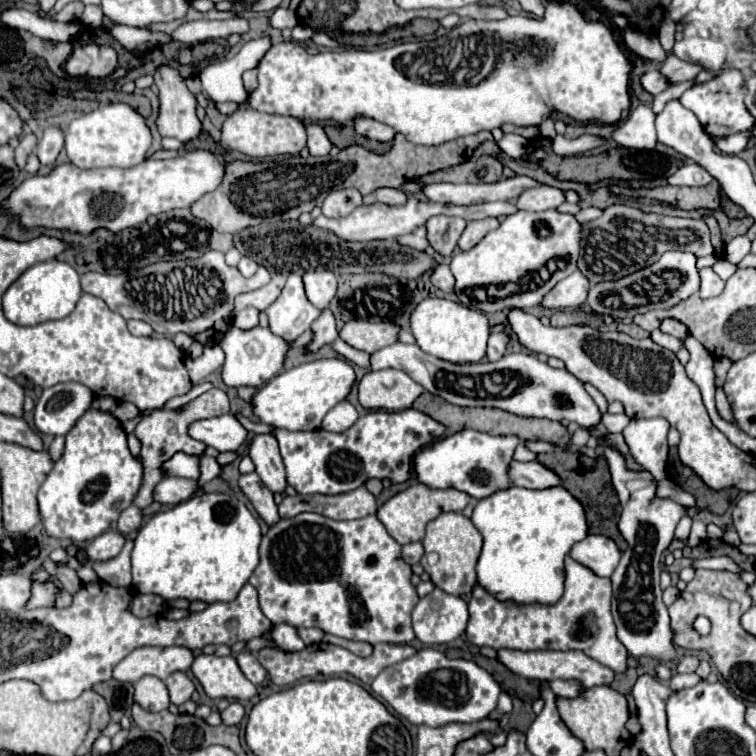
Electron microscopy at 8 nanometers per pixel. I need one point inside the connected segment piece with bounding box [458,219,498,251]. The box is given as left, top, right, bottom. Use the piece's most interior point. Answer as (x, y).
(475, 230)

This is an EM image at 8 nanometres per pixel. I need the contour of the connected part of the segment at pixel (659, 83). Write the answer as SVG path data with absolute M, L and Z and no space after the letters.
M658 69L646 71L646 73L640 77L640 83L642 83L642 87L644 87L650 95L658 95L660 91L664 91L664 89L668 87L668 81L660 75Z

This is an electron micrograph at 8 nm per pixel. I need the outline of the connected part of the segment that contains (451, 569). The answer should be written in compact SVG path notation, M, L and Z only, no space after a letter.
M442 513L428 523L426 537L422 543L424 543L426 553L436 551L440 555L440 559L434 567L430 567L426 563L426 557L422 557L422 561L420 561L424 571L430 575L432 583L450 595L468 595L476 585L474 567L476 567L476 561L478 561L480 549L482 549L482 535L474 527L474 523L468 517L464 517L462 513Z

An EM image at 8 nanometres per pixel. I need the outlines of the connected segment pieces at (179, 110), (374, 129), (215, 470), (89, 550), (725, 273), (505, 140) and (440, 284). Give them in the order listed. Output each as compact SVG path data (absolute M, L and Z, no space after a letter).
M160 67L154 73L160 111L156 127L162 137L174 137L182 143L198 137L202 125L196 117L196 99L184 79L172 67Z
M360 117L356 119L356 125L354 125L356 133L362 135L362 137L368 137L368 139L376 139L380 143L388 143L394 139L396 135L396 129L394 127L388 127L384 123L378 123L374 119L366 119L366 117Z
M201 456L200 457L200 479L198 484L202 487L205 483L218 477L222 472L222 467L218 464L214 457Z
M106 531L86 545L86 555L88 559L106 561L106 559L116 557L122 547L124 547L124 537L116 531Z
M722 259L722 261L718 261L718 263L714 265L714 271L716 271L724 281L728 281L728 279L736 273L736 269L738 269L738 265L734 265L734 263L726 261L726 259Z
M504 135L500 141L498 141L498 147L512 159L520 159L524 155L524 149L526 149L526 139L520 137L520 135Z
M438 263L432 271L430 271L430 281L434 287L438 287L440 291L450 291L452 293L452 285L454 285L454 275L450 273L448 265Z

